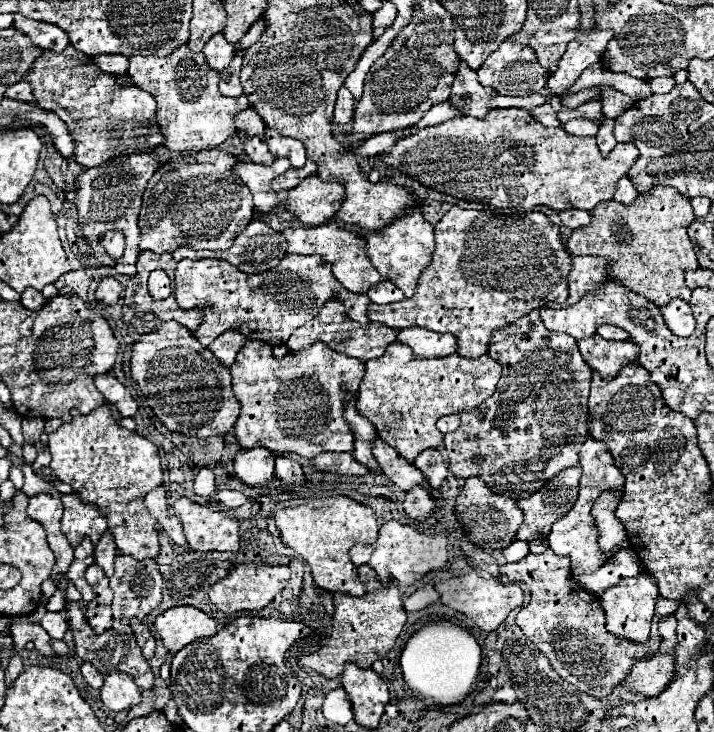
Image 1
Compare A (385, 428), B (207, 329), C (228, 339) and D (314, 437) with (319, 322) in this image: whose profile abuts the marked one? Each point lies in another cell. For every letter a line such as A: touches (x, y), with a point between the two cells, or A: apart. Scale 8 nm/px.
A: touches (383, 352)
B: touches (320, 311)
C: apart
D: touches (331, 349)

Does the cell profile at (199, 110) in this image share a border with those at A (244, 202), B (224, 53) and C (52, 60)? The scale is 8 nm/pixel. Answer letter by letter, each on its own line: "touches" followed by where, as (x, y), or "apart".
A: touches (204, 149)
B: touches (206, 63)
C: touches (155, 110)

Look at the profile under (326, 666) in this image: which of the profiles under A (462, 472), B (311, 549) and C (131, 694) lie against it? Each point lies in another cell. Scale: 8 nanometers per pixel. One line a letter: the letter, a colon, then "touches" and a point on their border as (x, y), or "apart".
A: apart
B: touches (352, 595)
C: apart

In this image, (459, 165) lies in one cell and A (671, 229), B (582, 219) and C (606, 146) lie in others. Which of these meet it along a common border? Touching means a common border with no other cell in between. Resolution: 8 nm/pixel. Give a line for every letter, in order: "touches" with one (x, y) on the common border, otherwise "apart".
A: touches (601, 202)
B: touches (575, 208)
C: touches (599, 150)

